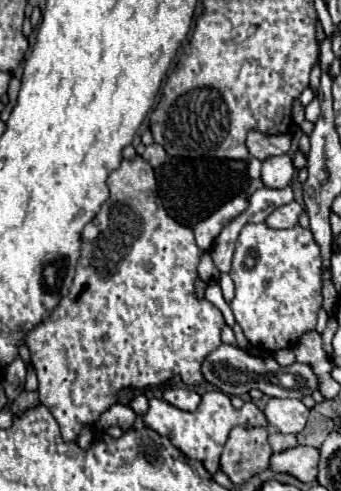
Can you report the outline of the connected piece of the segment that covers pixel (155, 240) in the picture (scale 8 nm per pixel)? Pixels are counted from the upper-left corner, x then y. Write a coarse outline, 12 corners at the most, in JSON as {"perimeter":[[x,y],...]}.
{"perimeter":[[135,156],[25,336],[63,440],[179,374],[223,314]]}

